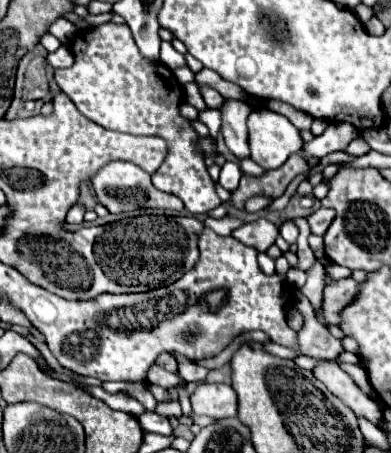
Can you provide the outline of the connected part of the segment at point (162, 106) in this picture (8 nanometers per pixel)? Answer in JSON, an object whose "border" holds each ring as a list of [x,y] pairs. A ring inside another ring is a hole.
{"border":[[[100,24],[90,30],[80,30],[76,36],[68,42],[70,52],[74,54],[74,64],[64,70],[54,70],[54,80],[74,104],[76,108],[88,118],[94,120],[98,126],[104,126],[106,130],[118,130],[124,134],[134,136],[160,136],[168,144],[168,154],[164,164],[152,174],[152,182],[158,190],[176,194],[188,212],[192,214],[206,214],[222,204],[222,200],[216,194],[214,180],[210,178],[206,164],[204,164],[204,152],[198,148],[198,132],[192,128],[192,122],[180,114],[180,104],[184,102],[184,88],[176,80],[170,68],[166,68],[162,62],[144,60],[140,56],[140,50],[136,48],[136,42],[132,40],[130,28],[126,24]]]}

